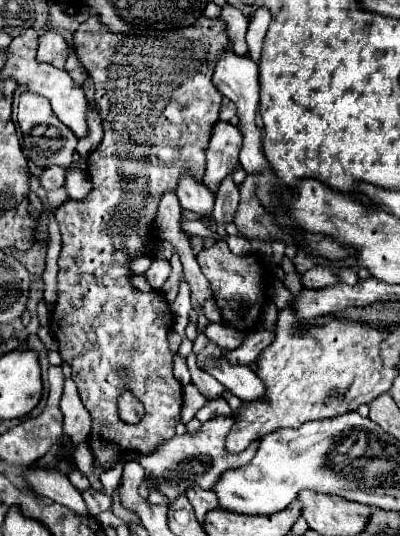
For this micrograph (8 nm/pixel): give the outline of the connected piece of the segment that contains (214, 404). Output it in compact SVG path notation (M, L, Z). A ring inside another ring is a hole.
M219 396L219 398L211 400L205 408L201 408L201 410L197 412L197 420L199 420L199 422L207 422L207 420L211 420L211 418L215 418L215 416L229 416L229 414L231 414L229 404Z

